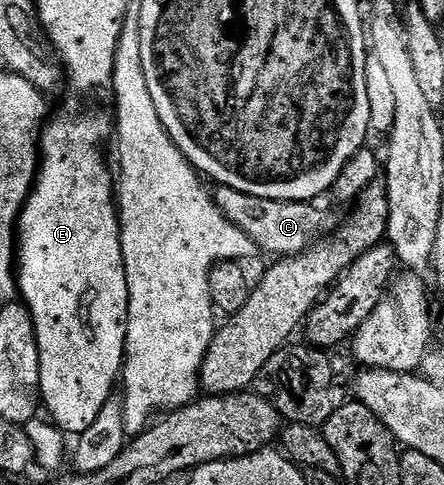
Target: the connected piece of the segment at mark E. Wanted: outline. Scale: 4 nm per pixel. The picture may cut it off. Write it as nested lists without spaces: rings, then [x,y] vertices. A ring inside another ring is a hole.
[[[76,110],[73,114],[60,114],[56,119],[43,127],[42,137],[38,142],[38,150],[42,157],[38,162],[38,173],[28,195],[28,201],[24,203],[20,211],[18,223],[18,294],[29,312],[32,313],[34,328],[36,329],[36,343],[40,349],[40,397],[43,409],[48,409],[47,417],[68,436],[79,436],[98,420],[98,412],[113,397],[118,379],[122,374],[124,364],[124,341],[126,340],[126,328],[128,327],[128,285],[126,284],[126,268],[122,260],[122,240],[120,239],[120,215],[118,213],[118,198],[114,193],[114,174],[108,171],[104,163],[104,154],[100,151],[100,145],[111,139],[114,134],[114,118],[111,113],[104,110]]]

